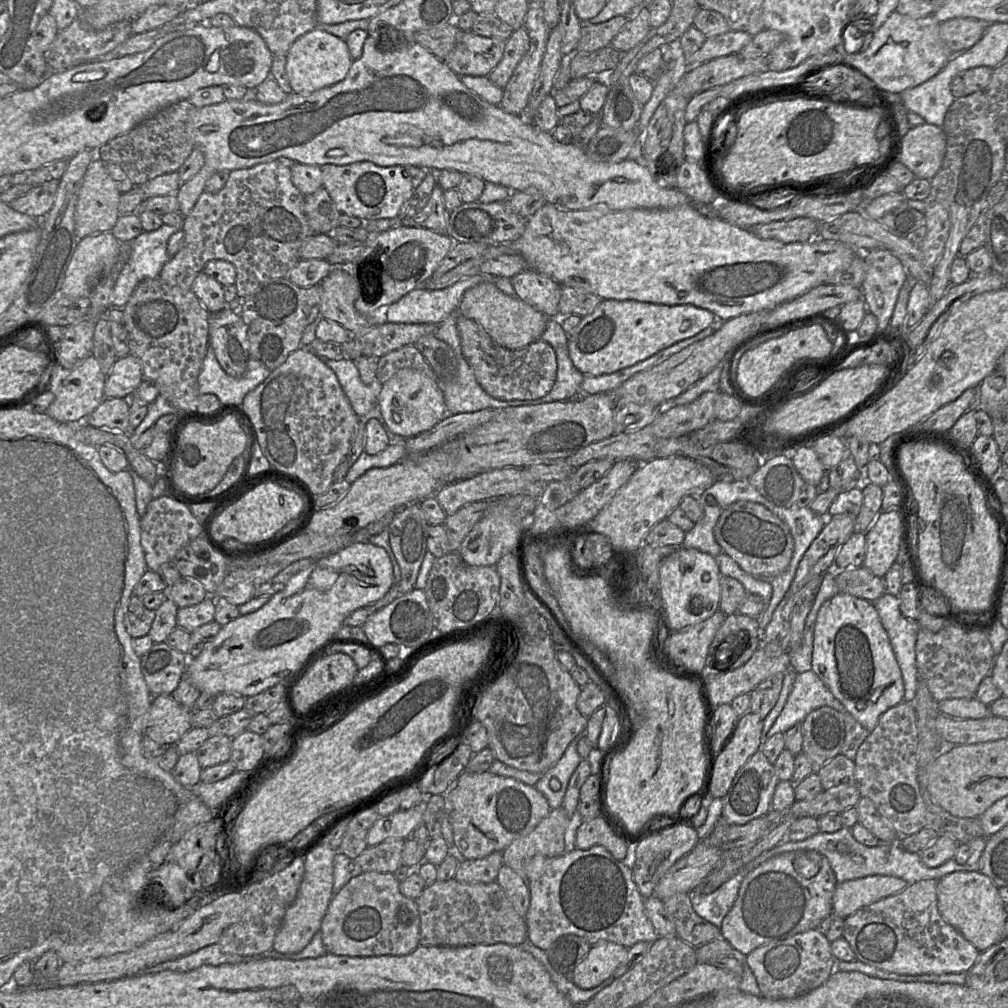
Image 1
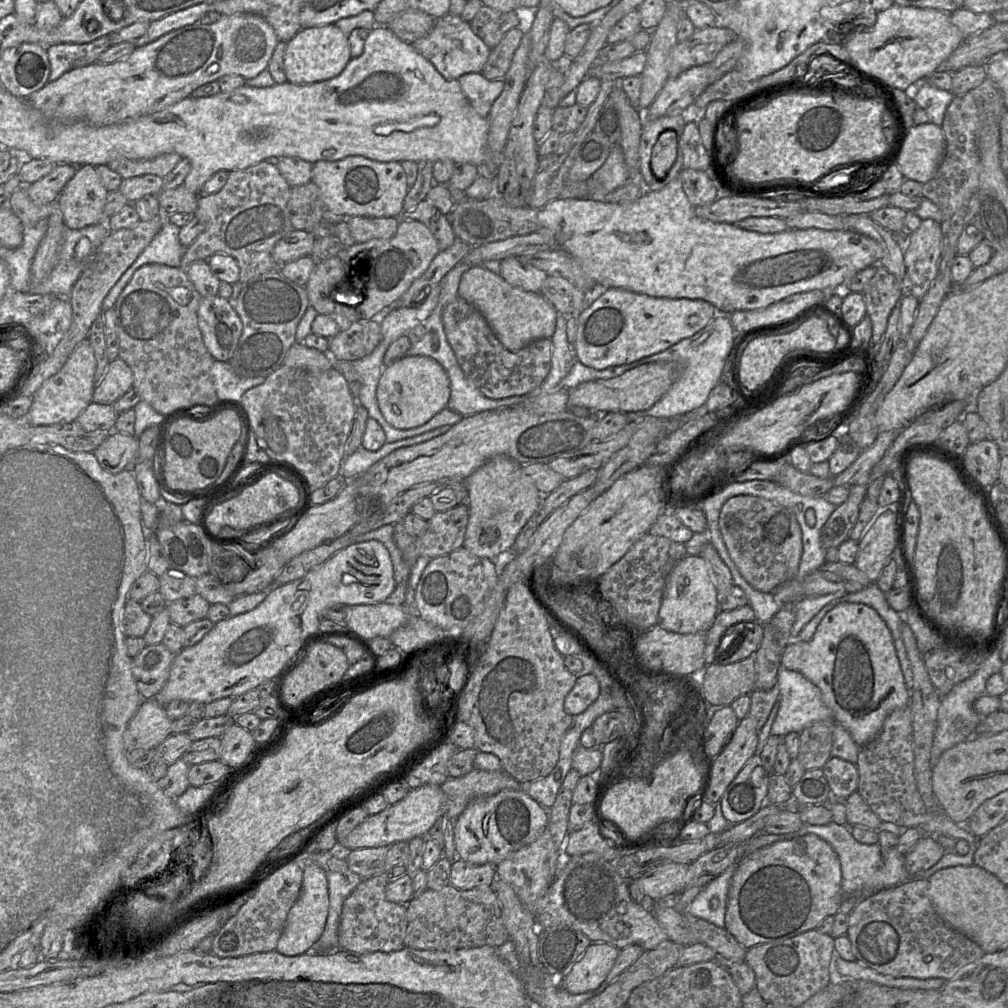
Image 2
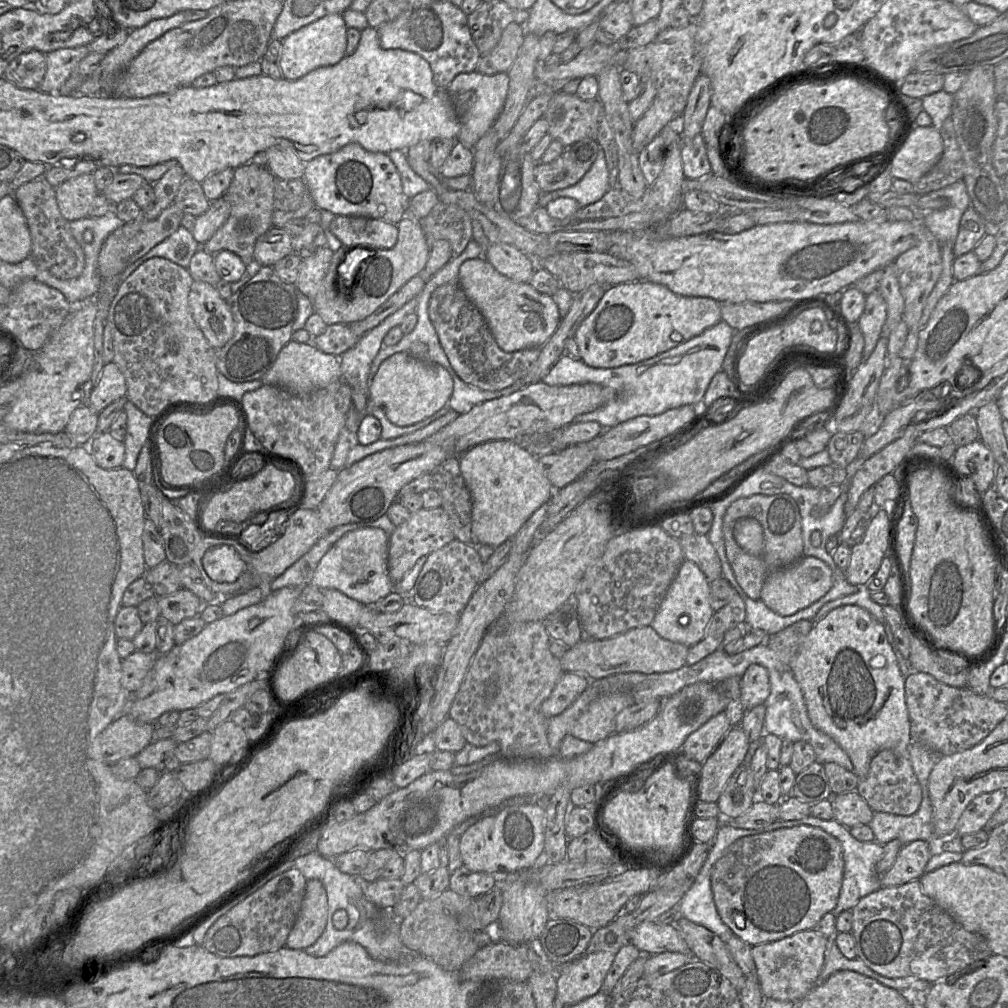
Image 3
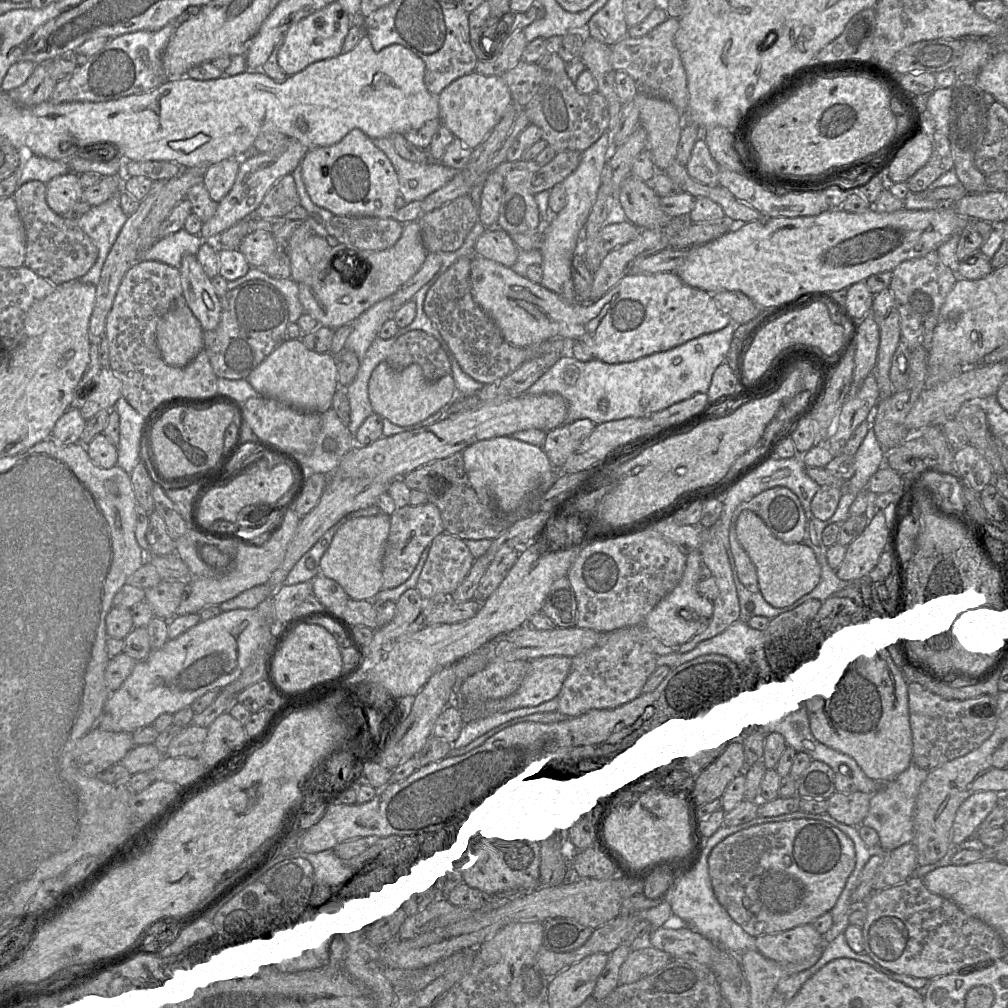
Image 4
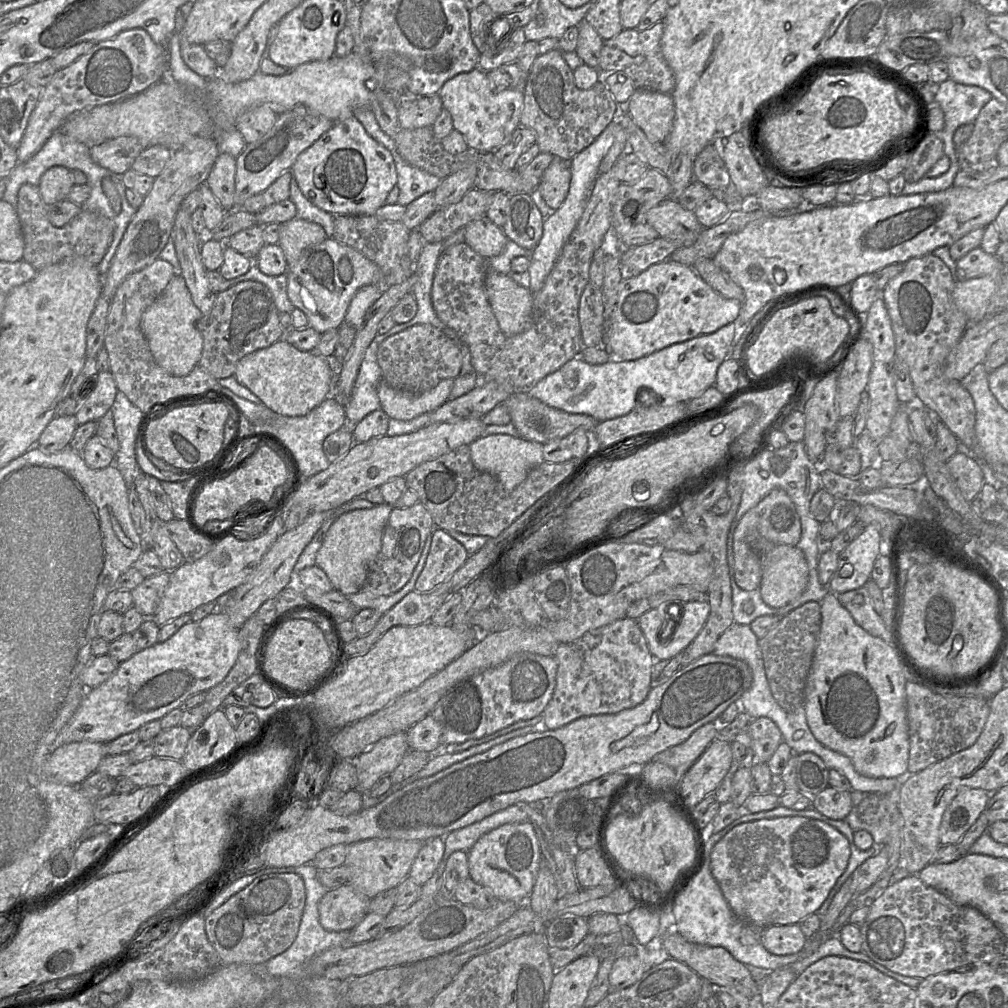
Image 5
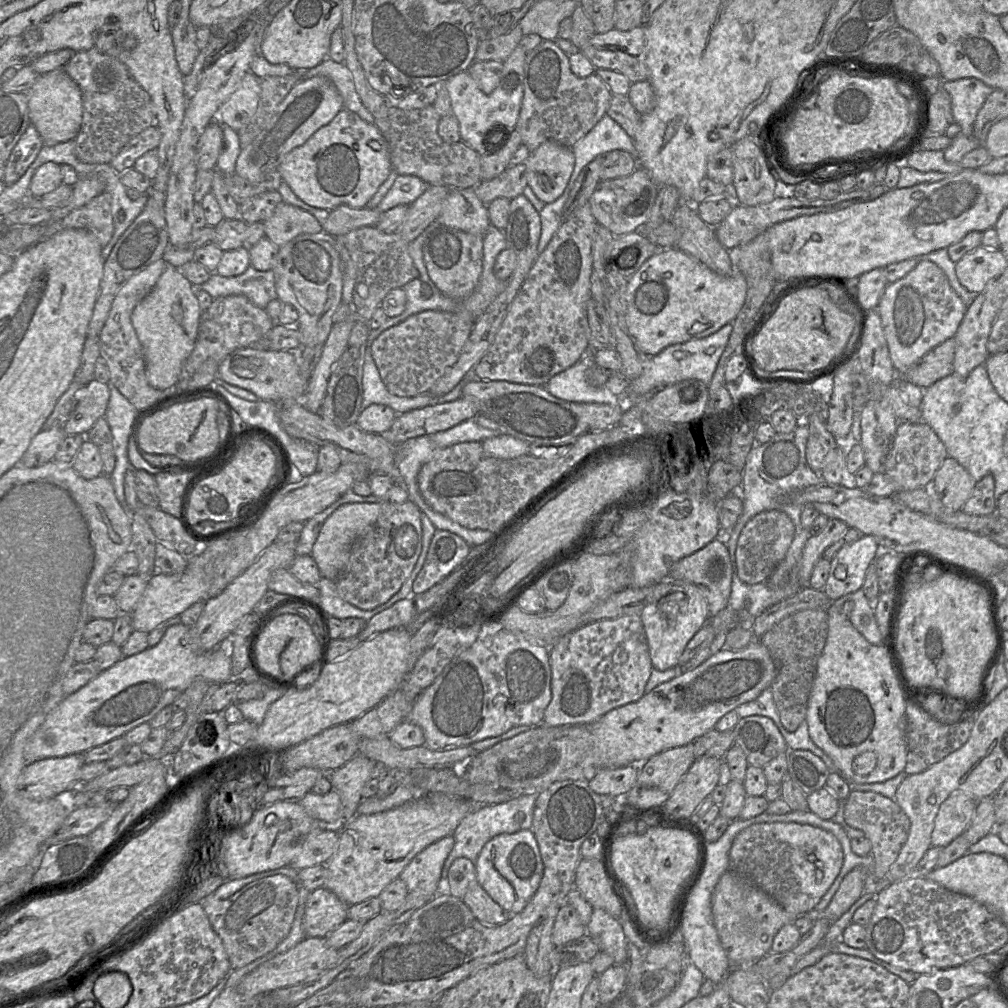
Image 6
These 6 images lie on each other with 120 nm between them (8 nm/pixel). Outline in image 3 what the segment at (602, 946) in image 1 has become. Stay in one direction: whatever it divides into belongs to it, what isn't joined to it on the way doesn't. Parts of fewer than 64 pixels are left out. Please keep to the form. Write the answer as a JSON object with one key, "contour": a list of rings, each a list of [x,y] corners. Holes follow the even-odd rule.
{"contour":[[[599,951],[583,954],[556,974],[556,998],[564,1005],[576,1004],[601,990],[615,954]]]}

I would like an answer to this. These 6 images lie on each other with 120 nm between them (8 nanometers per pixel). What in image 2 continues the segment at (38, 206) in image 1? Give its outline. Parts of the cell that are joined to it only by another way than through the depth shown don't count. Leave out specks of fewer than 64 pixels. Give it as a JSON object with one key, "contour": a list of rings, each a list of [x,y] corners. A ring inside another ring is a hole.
{"contour":[[[59,164],[49,174],[29,185],[23,185],[27,189],[30,199],[38,205],[44,205],[56,200],[67,184],[76,173],[77,166],[72,164]]]}

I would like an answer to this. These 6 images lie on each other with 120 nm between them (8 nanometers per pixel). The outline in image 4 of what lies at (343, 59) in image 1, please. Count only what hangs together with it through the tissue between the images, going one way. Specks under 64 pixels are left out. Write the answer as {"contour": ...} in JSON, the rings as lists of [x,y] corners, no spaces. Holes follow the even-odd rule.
{"contour":[[[336,1],[310,14],[292,25],[281,40],[281,47],[277,54],[280,68],[287,76],[294,75],[308,65],[336,57],[342,52],[342,45],[351,27],[351,17]]]}

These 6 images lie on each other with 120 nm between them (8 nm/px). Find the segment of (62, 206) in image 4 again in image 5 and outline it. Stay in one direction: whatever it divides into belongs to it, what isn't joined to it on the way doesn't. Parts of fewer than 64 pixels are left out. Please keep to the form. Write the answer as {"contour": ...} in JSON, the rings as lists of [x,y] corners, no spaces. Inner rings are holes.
{"contour":[[[54,166],[42,175],[38,187],[43,201],[51,205],[67,199],[73,185],[71,171],[63,166]]]}

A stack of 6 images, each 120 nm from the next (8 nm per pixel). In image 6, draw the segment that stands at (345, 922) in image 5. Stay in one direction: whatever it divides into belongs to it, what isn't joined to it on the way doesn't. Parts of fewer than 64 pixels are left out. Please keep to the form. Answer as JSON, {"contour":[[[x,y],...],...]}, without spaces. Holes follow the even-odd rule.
{"contour":[[[326,888],[310,892],[303,919],[305,937],[325,938],[347,920],[348,907],[349,905]]]}

